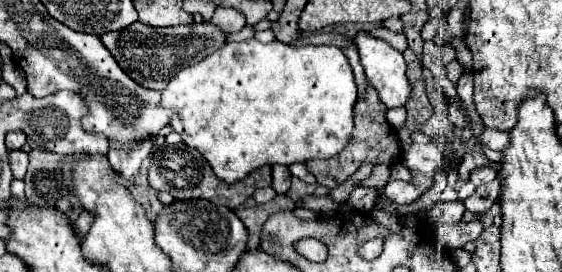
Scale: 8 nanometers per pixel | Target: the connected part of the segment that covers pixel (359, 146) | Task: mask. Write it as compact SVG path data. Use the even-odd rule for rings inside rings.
M367 87L367 93L363 97L359 97L359 101L355 103L355 131L353 137L349 141L349 145L335 157L327 159L327 161L307 161L307 169L315 175L319 185L325 185L329 189L341 185L349 175L353 175L363 161L371 161L371 163L399 163L401 161L401 147L399 147L399 139L393 137L395 131L393 127L387 123L385 119L385 105L379 103L377 93Z

